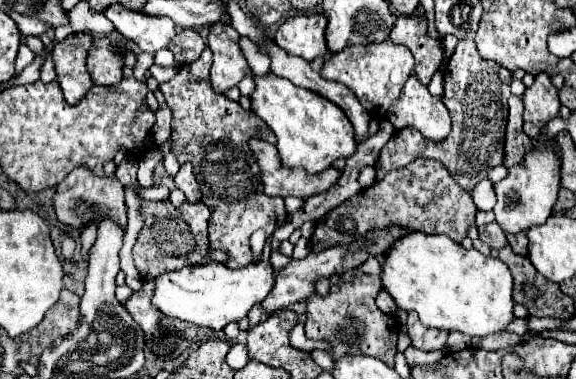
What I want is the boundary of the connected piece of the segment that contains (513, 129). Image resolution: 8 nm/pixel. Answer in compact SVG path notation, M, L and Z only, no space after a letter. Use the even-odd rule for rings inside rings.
M519 96L509 98L509 120L507 120L507 132L505 132L505 156L503 166L511 168L523 160L523 154L531 146L531 138L523 134L523 102Z

